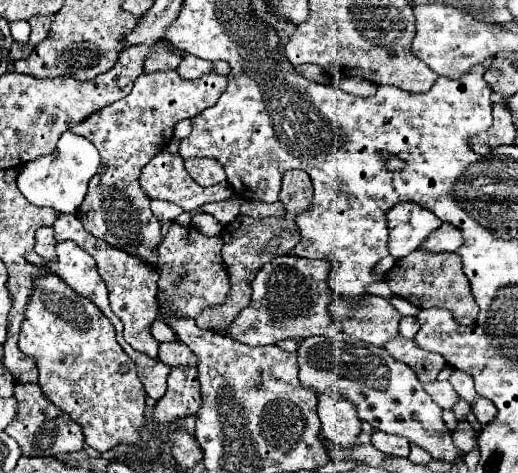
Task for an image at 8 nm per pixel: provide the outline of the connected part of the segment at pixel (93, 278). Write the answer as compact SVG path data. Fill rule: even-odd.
M65 240L57 244L57 260L55 262L47 262L41 256L37 256L35 252L27 254L27 260L31 264L37 266L47 266L53 274L57 274L65 284L69 284L77 294L89 298L95 306L99 306L99 310L111 320L111 324L117 330L117 342L125 342L123 338L123 324L121 320L113 314L109 300L107 300L107 288L105 282L101 282L101 276L97 274L97 264L93 262L93 258L83 252L73 240Z

